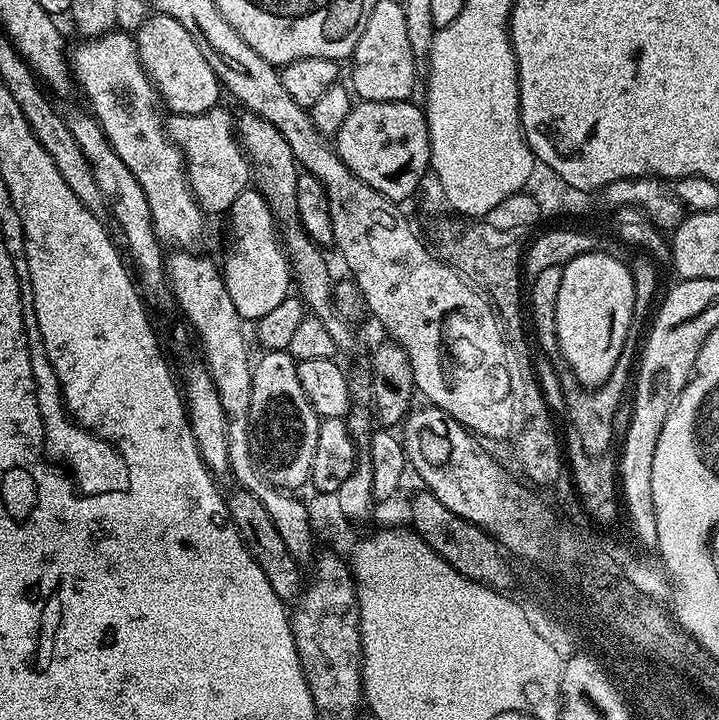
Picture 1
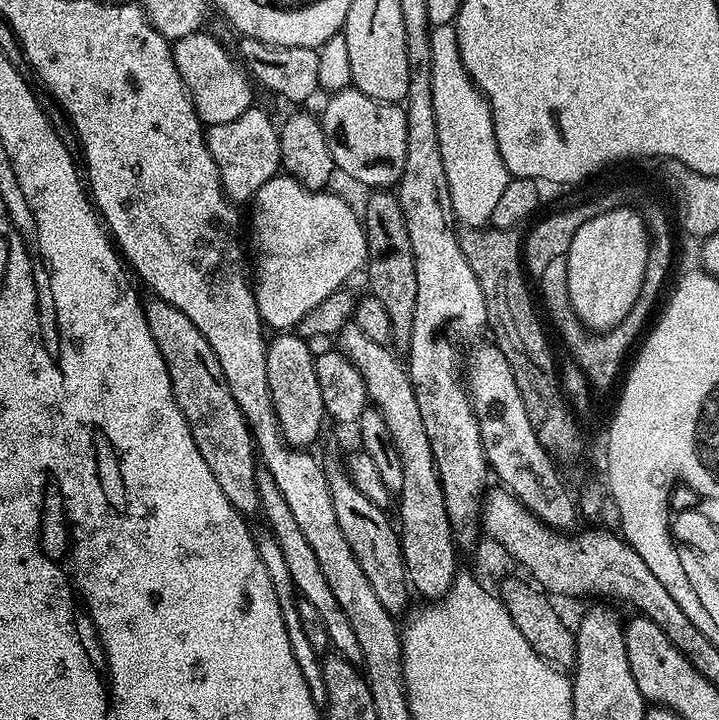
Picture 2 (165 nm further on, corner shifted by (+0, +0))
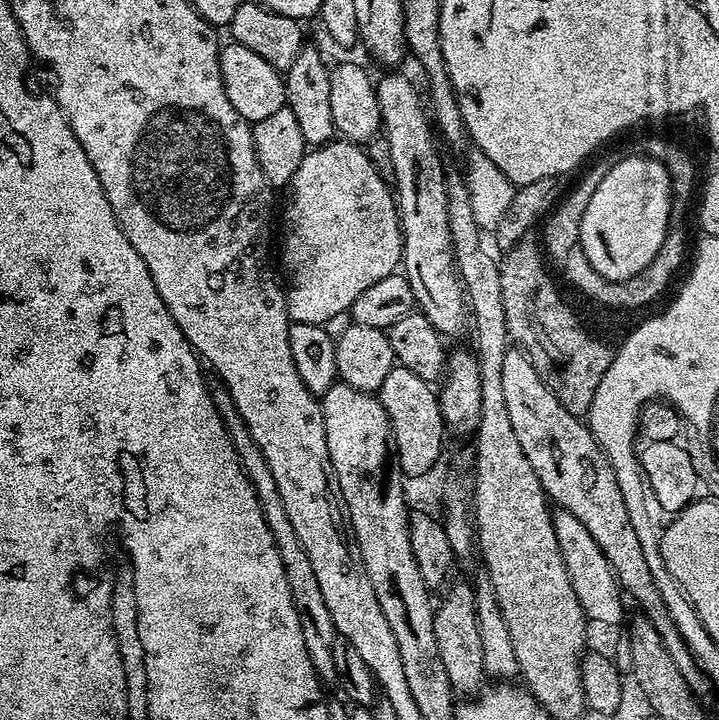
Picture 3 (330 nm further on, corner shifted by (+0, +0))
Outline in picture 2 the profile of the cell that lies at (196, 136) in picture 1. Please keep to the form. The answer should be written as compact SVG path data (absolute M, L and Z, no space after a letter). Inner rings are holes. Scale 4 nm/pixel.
M259 106L247 108L234 122L211 125L206 132L206 143L216 163L222 166L224 194L233 202L251 201L256 191L281 171L277 125L272 125L271 118Z

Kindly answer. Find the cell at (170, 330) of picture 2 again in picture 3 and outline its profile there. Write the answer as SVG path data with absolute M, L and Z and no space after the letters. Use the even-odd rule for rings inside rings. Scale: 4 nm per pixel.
M213 387L211 394L214 406L228 428L228 436L232 439L232 445L238 454L244 473L252 483L252 489L258 498L258 506L262 510L262 518L266 518L266 526L270 528L270 534L274 538L274 546L278 546L278 558L282 558L282 570L286 570L286 583L290 586L290 598L294 600L294 614L298 616L298 626L302 628L302 643L306 645L306 654L310 654L310 662L320 678L321 685L335 685L332 647L338 633L330 618L330 610L326 610L326 602L322 598L322 589L318 587L318 578L310 566L310 558L306 555L306 550L302 550L302 542L298 542L298 534L294 534L294 526L286 514L286 506L282 506L282 494L278 494L278 486L274 483L274 474L270 474L270 466L266 466L266 458L262 458L262 450L258 450L258 446L252 443L250 430L238 414L227 388Z

